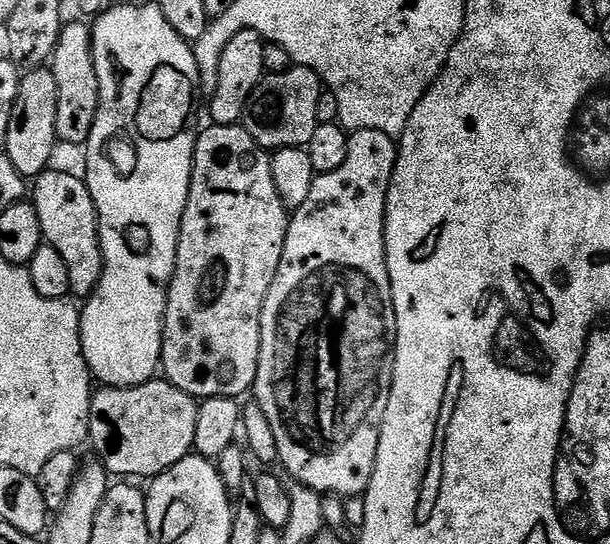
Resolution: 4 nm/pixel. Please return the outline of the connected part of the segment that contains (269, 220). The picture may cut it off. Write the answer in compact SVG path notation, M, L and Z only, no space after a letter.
M208 124L208 129L201 132L195 139L195 166L191 168L191 190L187 206L181 219L179 228L179 242L175 256L175 273L171 276L171 284L167 287L167 310L163 316L163 355L161 358L161 373L171 384L185 391L190 397L206 399L208 397L242 398L242 393L252 388L257 375L259 362L259 320L263 310L263 301L267 298L269 287L277 275L277 267L281 263L281 255L287 238L289 224L289 210L283 206L277 187L273 183L271 174L271 159L254 139L247 134L247 130L234 125Z

